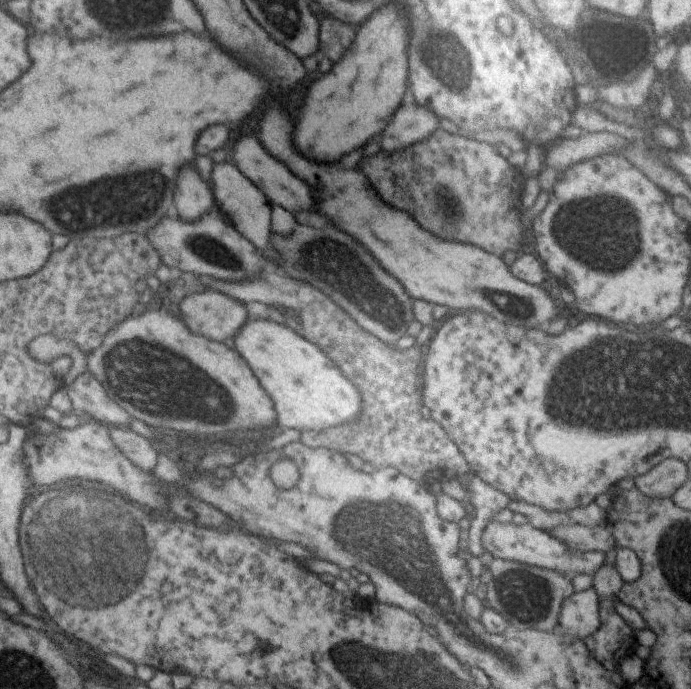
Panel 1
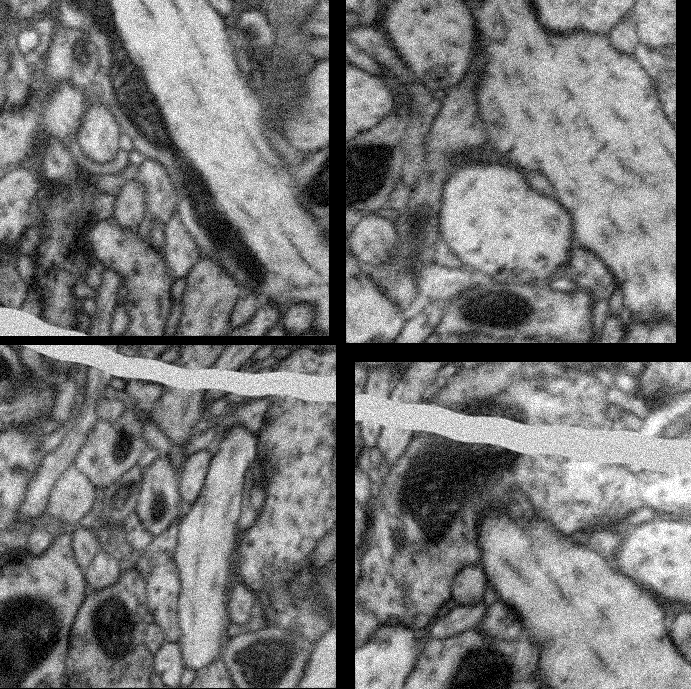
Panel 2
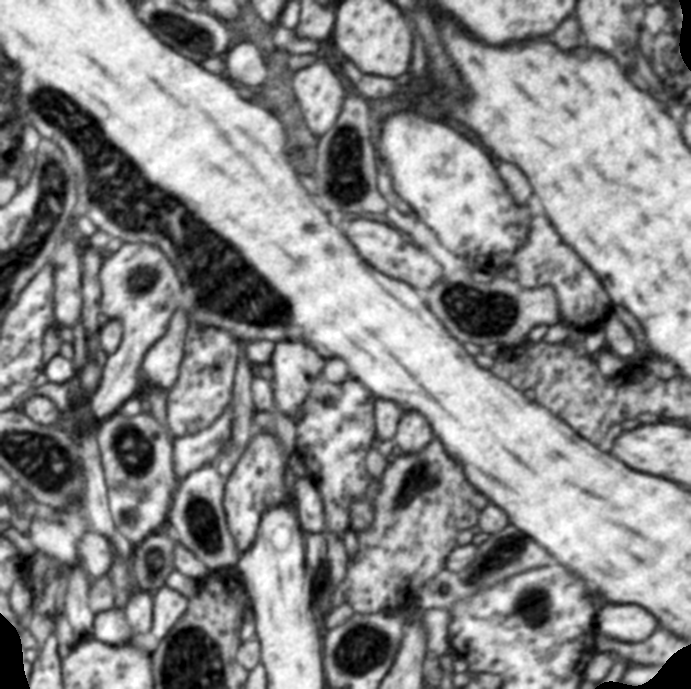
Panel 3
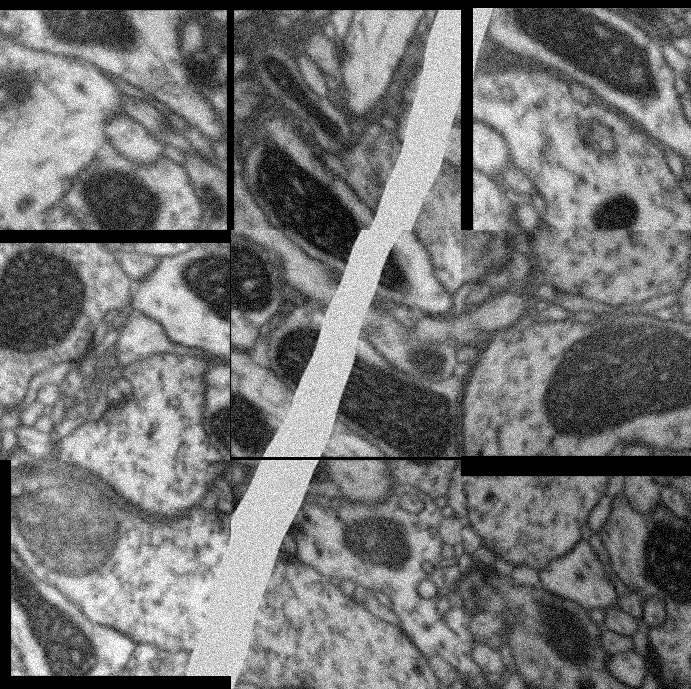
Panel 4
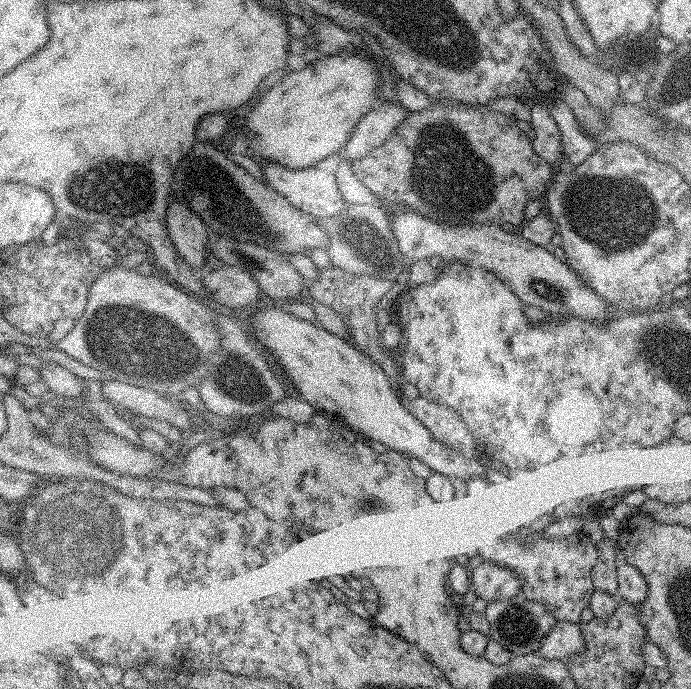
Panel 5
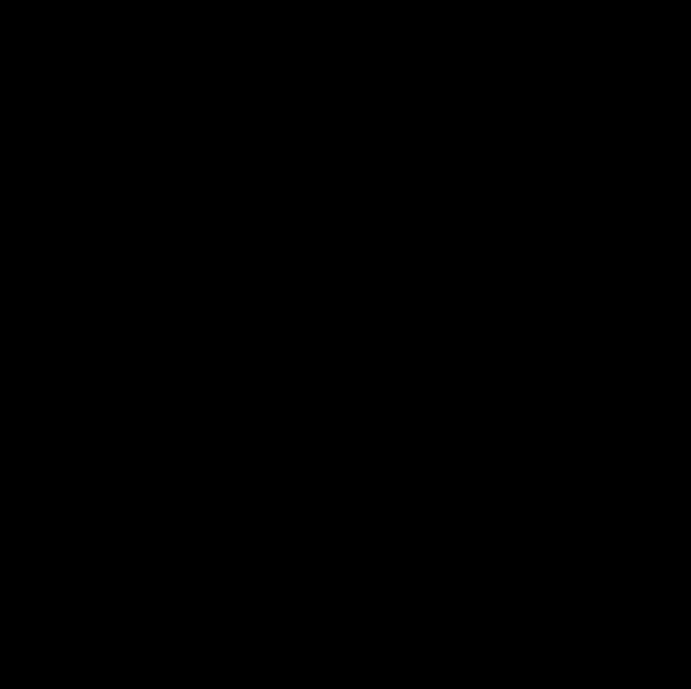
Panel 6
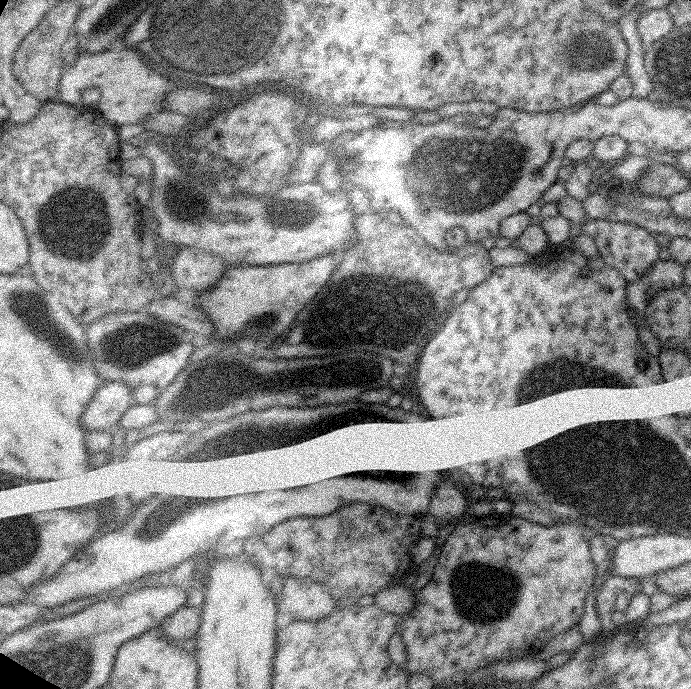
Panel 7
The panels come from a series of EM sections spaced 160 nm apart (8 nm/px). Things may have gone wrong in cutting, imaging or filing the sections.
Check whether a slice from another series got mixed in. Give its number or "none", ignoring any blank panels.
none

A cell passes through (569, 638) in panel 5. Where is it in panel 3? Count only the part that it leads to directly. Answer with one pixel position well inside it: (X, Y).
(168, 604)

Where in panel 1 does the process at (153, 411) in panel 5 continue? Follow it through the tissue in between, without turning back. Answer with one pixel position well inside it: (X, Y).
(86, 396)

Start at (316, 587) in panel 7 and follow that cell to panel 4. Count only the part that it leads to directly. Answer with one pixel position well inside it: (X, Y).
(477, 146)

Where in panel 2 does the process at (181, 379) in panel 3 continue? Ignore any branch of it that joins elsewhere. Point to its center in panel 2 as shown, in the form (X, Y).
(211, 294)

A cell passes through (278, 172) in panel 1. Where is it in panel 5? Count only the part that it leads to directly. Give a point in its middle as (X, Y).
(314, 192)

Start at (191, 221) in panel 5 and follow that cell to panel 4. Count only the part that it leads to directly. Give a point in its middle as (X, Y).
(126, 135)

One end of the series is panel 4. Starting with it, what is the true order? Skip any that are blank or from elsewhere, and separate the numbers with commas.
4, 7, 1, 5, 2, 3

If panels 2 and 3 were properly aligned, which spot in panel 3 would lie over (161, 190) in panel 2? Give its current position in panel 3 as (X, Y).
(154, 255)

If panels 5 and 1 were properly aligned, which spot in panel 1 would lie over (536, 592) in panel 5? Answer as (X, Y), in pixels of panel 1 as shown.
(535, 562)

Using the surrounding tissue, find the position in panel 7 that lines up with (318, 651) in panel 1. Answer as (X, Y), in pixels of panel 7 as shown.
(471, 45)

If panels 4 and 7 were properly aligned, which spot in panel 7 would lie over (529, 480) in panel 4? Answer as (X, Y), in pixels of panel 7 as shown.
(550, 324)

